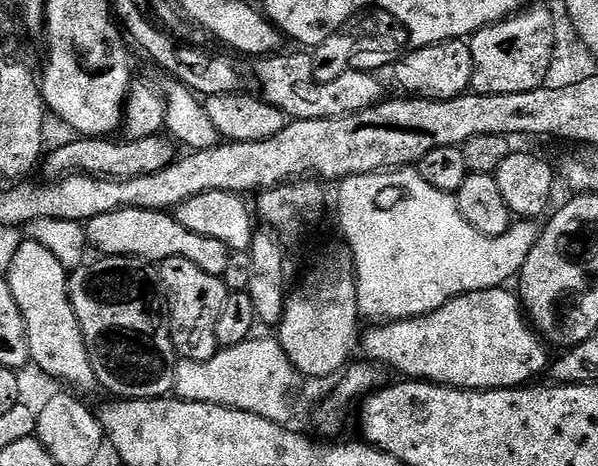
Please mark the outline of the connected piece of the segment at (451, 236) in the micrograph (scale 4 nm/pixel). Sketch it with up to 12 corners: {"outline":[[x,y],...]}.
{"outline":[[412,167],[338,189],[361,314],[507,286],[537,226],[474,231]]}

